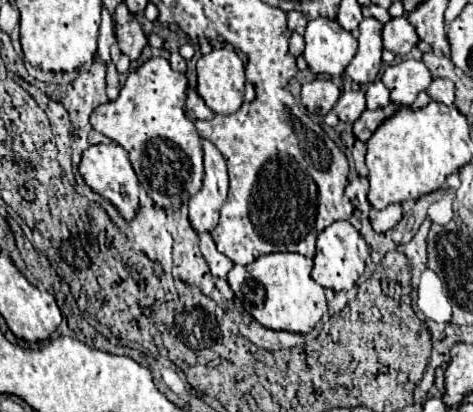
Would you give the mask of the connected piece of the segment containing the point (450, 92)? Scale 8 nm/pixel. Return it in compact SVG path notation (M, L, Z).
M436 78L432 80L432 84L428 86L428 96L436 102L442 102L446 106L450 106L454 102L454 82L446 80L446 78Z

